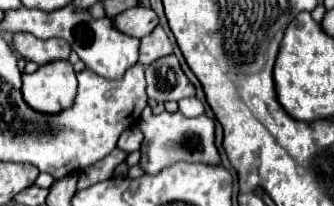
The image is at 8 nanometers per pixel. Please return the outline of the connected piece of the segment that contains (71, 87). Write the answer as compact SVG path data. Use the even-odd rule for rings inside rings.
M69 61L41 65L35 73L23 75L23 101L39 113L61 113L77 95L77 79Z

